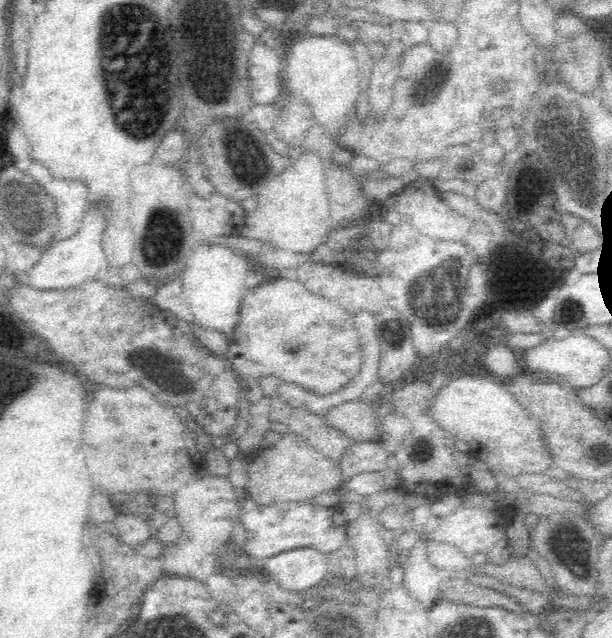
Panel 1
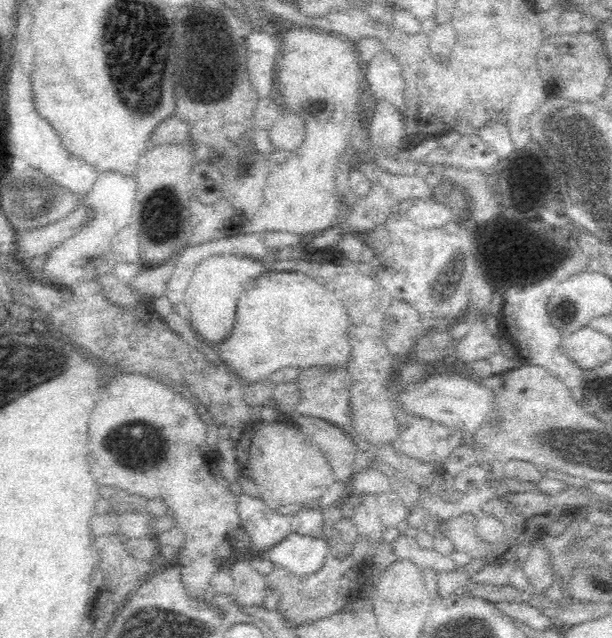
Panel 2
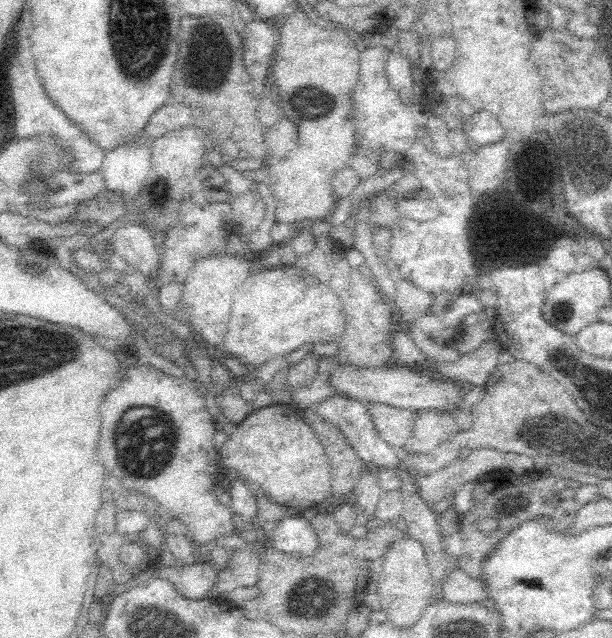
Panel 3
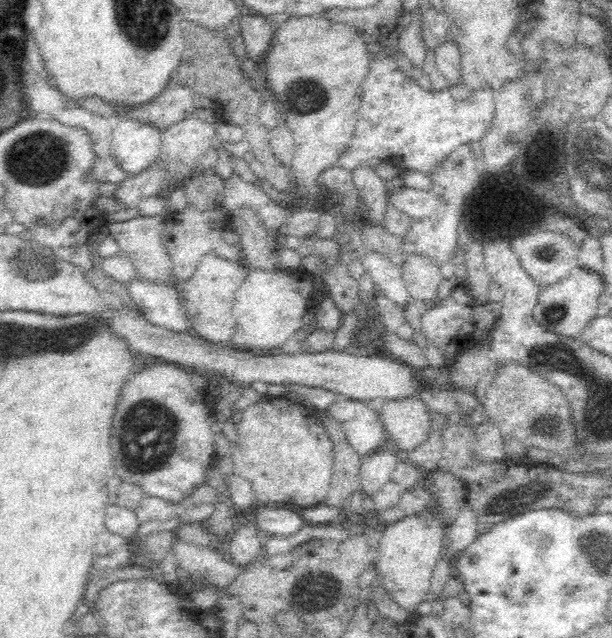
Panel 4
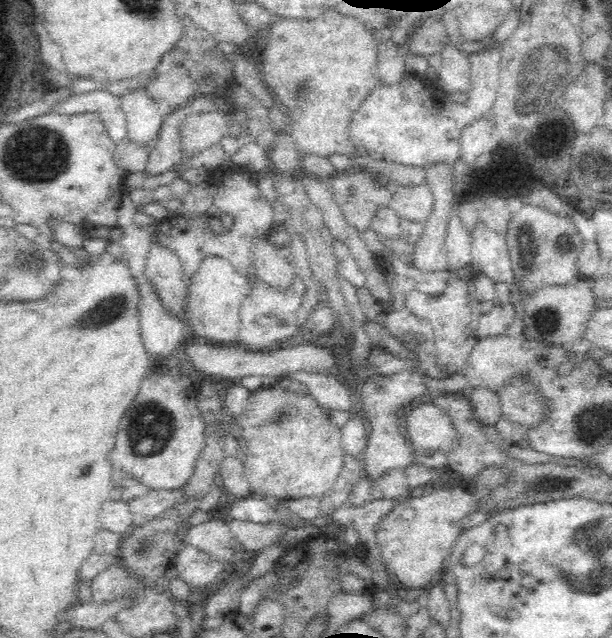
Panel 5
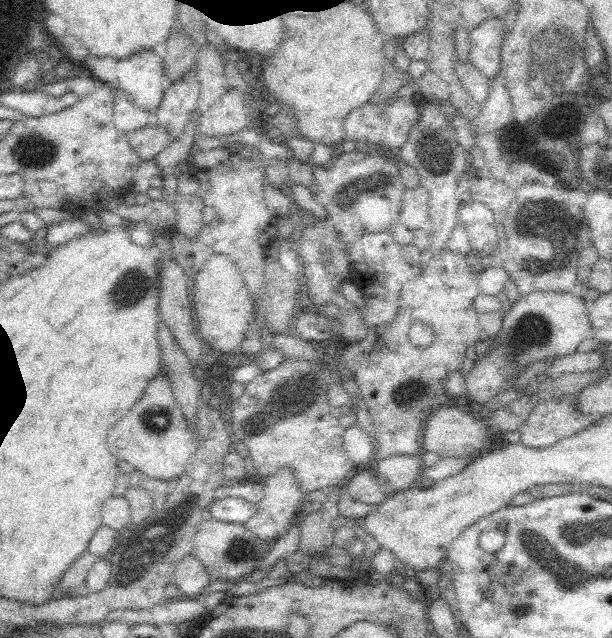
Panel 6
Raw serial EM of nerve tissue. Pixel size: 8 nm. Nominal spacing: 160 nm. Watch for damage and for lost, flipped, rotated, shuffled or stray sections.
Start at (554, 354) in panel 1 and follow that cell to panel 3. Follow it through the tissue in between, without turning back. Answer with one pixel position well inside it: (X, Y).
(600, 341)

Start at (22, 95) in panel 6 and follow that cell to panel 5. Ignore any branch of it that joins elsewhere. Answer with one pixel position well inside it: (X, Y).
(109, 108)

